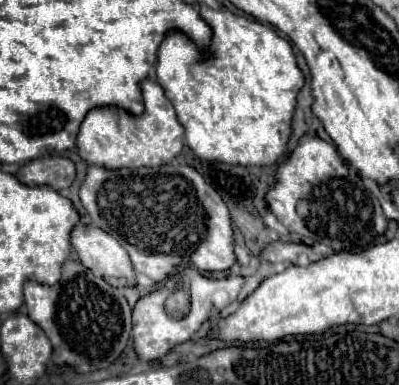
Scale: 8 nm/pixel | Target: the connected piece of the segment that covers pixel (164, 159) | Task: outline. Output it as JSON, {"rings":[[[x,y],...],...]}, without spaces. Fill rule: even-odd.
{"rings":[[[150,79],[140,83],[144,97],[142,115],[132,115],[120,107],[94,107],[86,113],[76,147],[78,155],[92,165],[102,165],[106,169],[122,167],[160,167],[172,161],[184,147],[184,129],[176,119],[172,103],[166,99],[162,87]]]}

